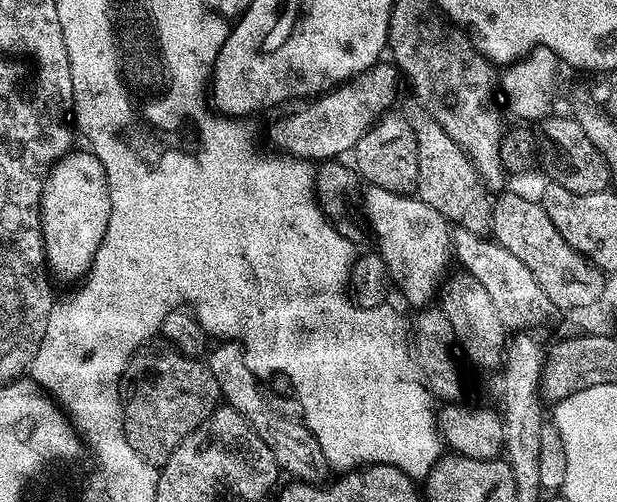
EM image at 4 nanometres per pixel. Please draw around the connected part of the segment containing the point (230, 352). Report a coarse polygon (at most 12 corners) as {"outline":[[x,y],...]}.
{"outline":[[237,342],[208,365],[291,479],[317,483],[328,463],[314,433],[273,410]]}

